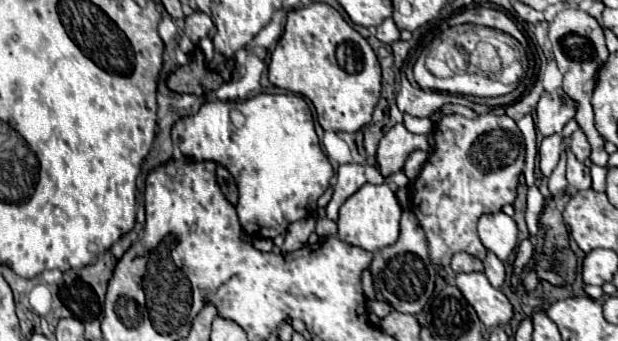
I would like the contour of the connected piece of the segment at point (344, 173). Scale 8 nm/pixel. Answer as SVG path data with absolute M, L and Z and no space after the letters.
M346 163L340 165L336 171L336 185L334 185L334 195L326 207L326 215L328 219L336 221L338 219L338 209L340 205L352 195L356 193L362 185L366 183L388 183L388 177L384 177L378 167L372 165L360 165L360 163Z

